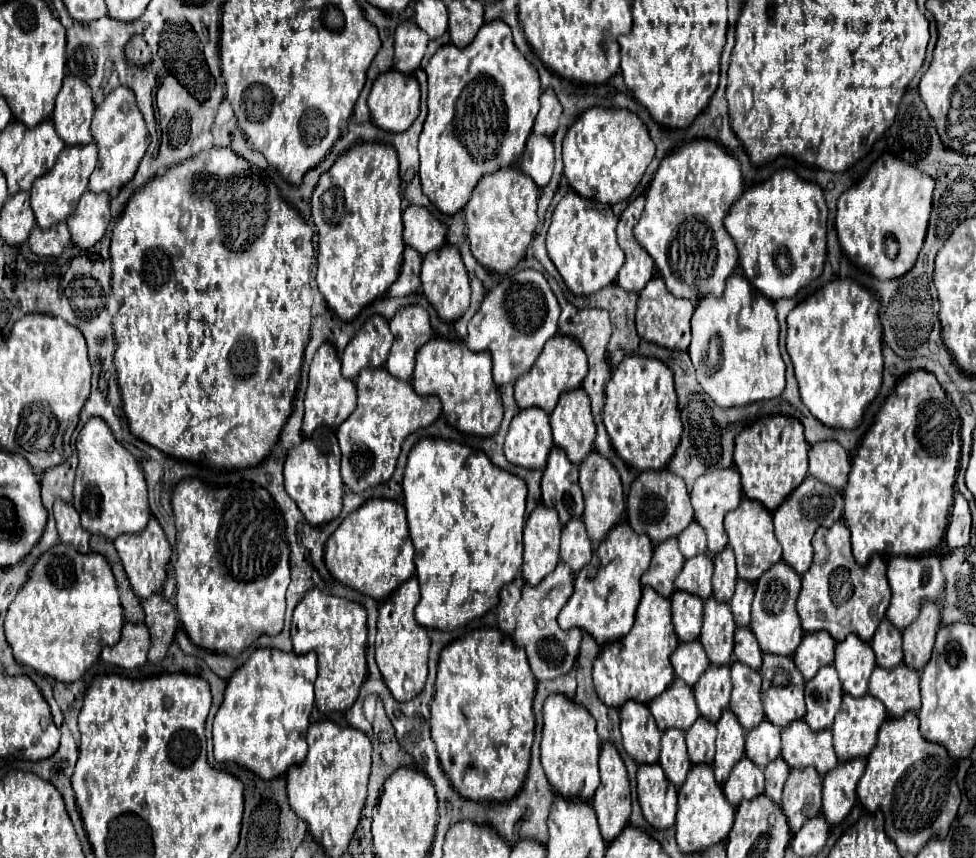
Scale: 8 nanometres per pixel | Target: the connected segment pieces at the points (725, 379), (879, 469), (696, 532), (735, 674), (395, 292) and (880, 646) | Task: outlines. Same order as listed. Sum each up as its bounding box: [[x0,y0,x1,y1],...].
[[688,274,784,408],[842,370,960,564],[678,520,708,558],[730,664,764,730],[390,246,422,296],[872,620,904,668]]

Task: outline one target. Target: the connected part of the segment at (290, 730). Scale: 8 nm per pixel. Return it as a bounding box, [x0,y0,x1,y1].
[212,648,316,780]

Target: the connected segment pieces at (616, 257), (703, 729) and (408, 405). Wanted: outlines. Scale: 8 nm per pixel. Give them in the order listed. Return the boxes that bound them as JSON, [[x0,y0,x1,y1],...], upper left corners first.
[[546,190,624,294],[686,718,716,764],[336,366,442,492]]

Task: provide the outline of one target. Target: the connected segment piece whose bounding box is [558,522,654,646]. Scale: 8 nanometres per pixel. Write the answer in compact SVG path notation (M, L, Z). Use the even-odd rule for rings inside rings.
M628 522L614 526L614 530L610 530L610 538L606 538L606 542L600 542L600 546L596 548L590 566L584 566L576 574L574 594L562 608L558 624L562 628L582 628L584 632L592 634L600 646L630 632L630 626L634 624L634 612L642 594L640 578L650 566L652 552L654 544L650 542L650 538L646 538L646 534L634 534Z

